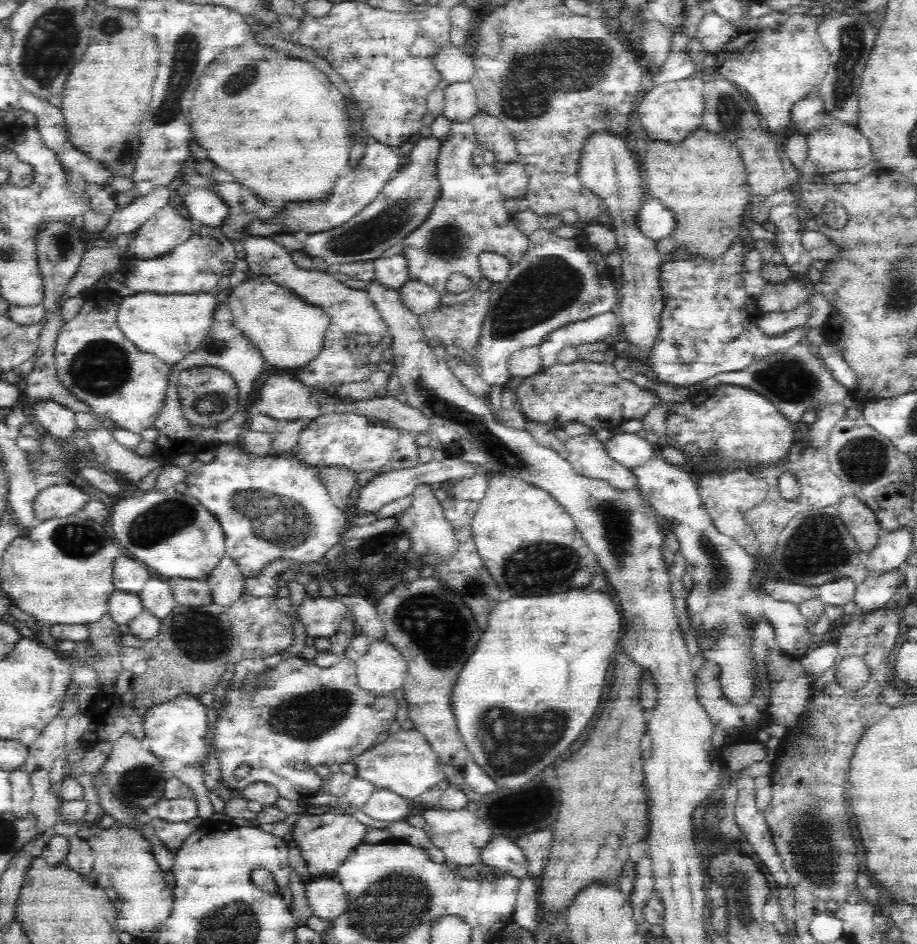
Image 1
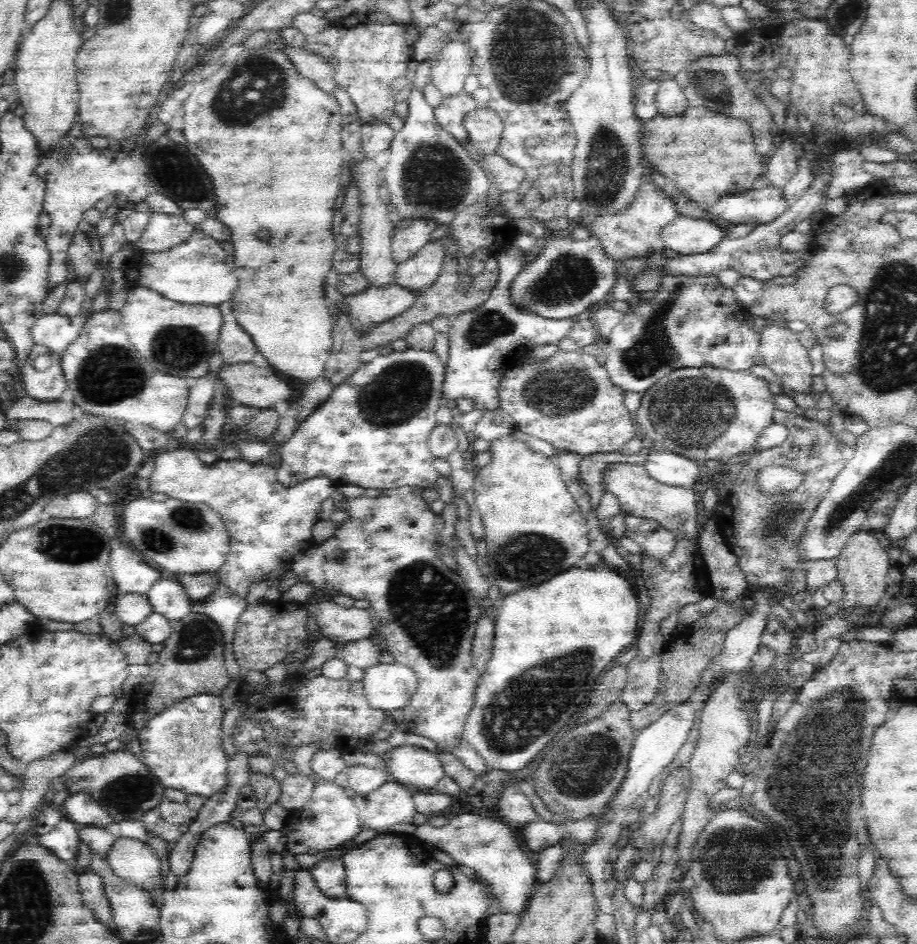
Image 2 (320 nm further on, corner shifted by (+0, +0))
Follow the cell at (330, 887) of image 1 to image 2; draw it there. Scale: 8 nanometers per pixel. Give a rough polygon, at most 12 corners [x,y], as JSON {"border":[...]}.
{"border":[[341,859],[318,861],[308,869],[320,893],[345,896]]}

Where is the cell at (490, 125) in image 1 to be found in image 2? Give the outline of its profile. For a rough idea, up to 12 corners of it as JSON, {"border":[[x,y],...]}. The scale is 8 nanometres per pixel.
{"border":[[486,106],[464,118],[468,142],[481,155],[498,152],[503,120]]}

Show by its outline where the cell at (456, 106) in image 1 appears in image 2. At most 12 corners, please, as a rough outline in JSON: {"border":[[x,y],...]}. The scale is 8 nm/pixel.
{"border":[[455,38],[430,68],[443,98],[462,92],[472,59]]}

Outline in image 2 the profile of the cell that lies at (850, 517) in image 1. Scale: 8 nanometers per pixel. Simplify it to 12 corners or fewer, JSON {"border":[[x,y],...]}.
{"border":[[867,528],[835,559],[844,608],[886,594],[888,548]]}

